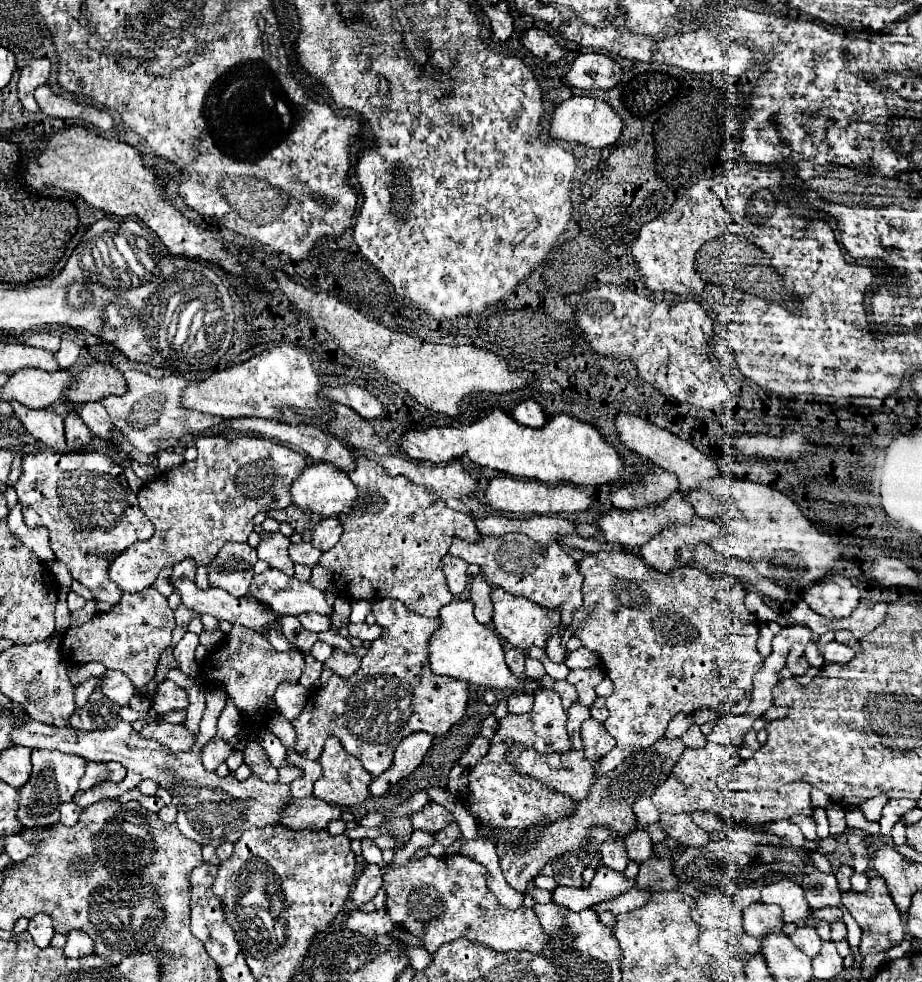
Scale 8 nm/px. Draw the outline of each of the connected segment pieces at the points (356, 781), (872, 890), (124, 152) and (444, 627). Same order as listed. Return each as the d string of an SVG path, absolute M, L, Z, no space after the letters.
M328 737L326 743L324 743L324 751L322 751L322 757L318 761L324 769L324 777L316 781L314 785L314 797L330 803L330 805L340 805L340 807L354 807L354 805L360 805L364 799L370 797L370 791L368 791L368 785L372 781L372 775L362 767L360 759L348 755L340 741L336 737Z
M872 877L868 881L868 889L864 893L854 893L848 891L842 895L842 905L844 909L848 909L848 913L854 917L854 921L858 923L858 927L862 929L862 939L860 939L860 953L868 955L868 953L878 953L878 951L886 951L894 945L898 945L904 935L904 923L902 923L902 915L898 913L884 879L880 877Z
M71 126L54 133L42 153L26 163L24 181L36 191L60 189L66 193L80 195L92 207L118 215L118 217L138 217L144 221L168 247L172 255L198 257L204 261L214 261L226 271L240 275L238 261L224 251L222 243L214 239L214 233L192 225L182 213L168 201L160 199L160 181L152 169L146 169L140 153L122 141L102 139L82 126Z
M452 599L440 609L440 629L428 641L428 665L434 675L454 677L468 681L486 689L510 691L518 689L524 693L534 693L538 689L536 681L516 679L504 661L504 647L494 629L480 625L474 617L474 605L470 601Z

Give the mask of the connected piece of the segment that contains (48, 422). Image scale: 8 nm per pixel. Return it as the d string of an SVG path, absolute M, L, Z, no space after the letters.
M12 401L12 407L14 407L14 413L22 419L28 433L37 442L56 449L58 453L68 453L62 417L54 415L52 411L30 411L22 403L16 403L16 401Z

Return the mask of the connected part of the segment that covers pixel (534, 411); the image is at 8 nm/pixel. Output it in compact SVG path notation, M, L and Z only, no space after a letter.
M524 401L524 403L520 403L512 411L512 417L520 425L526 425L526 427L542 427L546 423L546 415L544 415L544 421L542 421L542 407L536 401Z

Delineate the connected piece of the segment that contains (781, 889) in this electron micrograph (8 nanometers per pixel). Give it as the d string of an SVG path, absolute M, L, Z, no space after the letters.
M780 879L776 883L770 883L762 889L762 901L774 903L782 909L784 923L794 923L796 919L808 917L808 903L804 897L804 891L798 883L792 883L790 879Z

